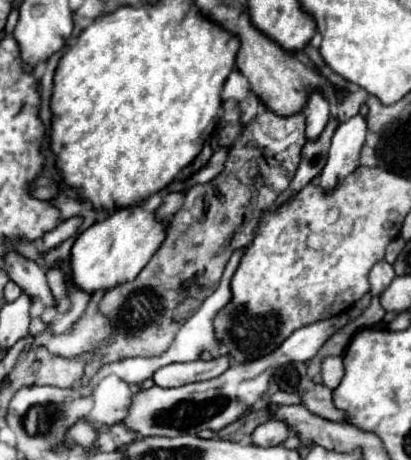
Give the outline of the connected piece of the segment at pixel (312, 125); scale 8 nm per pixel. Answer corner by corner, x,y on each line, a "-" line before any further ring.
320,89
310,91
304,107
304,115
306,115
306,137
316,139
330,119
330,107

